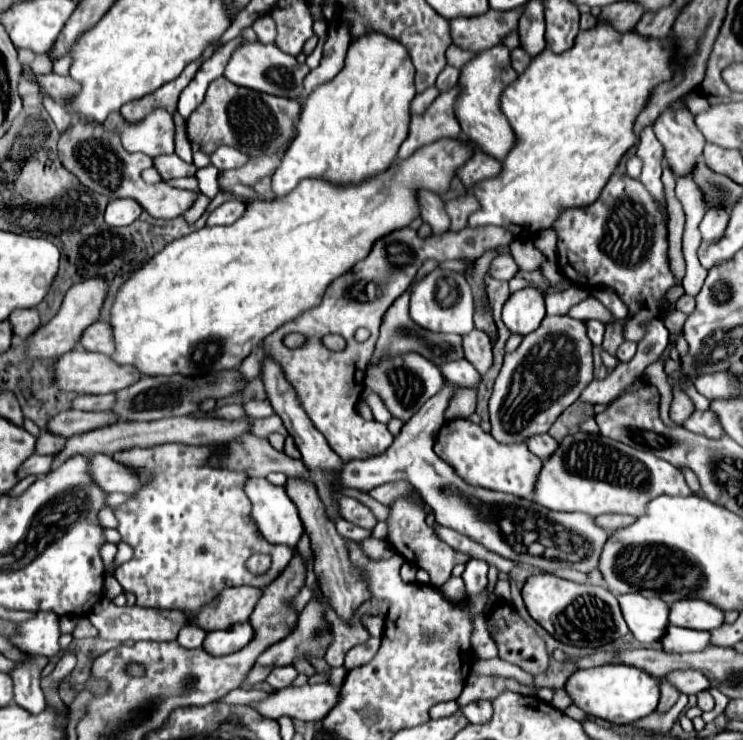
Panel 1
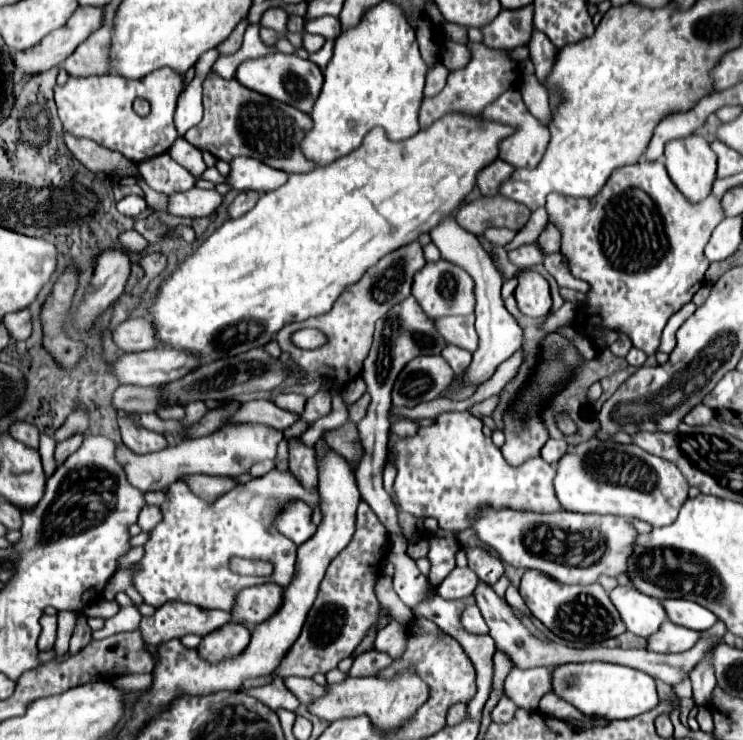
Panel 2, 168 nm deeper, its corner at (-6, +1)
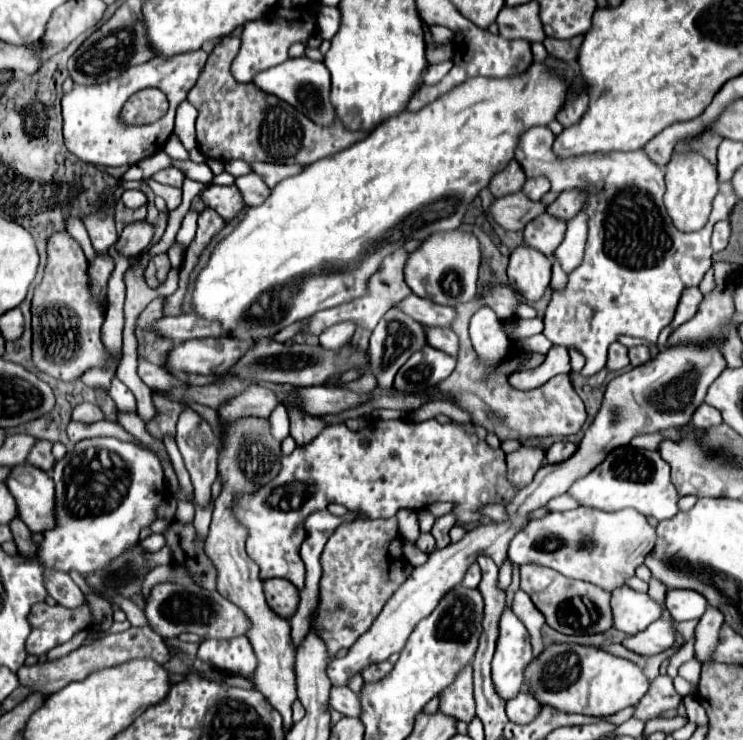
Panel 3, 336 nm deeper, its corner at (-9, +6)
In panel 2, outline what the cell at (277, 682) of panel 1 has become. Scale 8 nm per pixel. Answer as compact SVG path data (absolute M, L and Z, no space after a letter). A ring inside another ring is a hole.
M288 676L284 678L286 688L292 690L292 694L300 700L302 706L306 706L308 702L312 702L314 698L324 694L324 686L318 686L312 678L300 678L300 676Z

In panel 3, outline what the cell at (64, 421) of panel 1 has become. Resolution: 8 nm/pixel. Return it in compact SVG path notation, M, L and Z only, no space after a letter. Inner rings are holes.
M251 385L243 395L235 397L235 401L221 405L219 415L221 419L227 421L235 421L237 417L243 415L257 415L257 417L267 417L271 415L271 411L279 405L277 395L261 385Z

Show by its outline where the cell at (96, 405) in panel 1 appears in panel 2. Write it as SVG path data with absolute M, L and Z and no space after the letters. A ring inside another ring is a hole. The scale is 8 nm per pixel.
M120 386L110 398L116 410L124 412L154 412L158 402L158 388L156 386Z

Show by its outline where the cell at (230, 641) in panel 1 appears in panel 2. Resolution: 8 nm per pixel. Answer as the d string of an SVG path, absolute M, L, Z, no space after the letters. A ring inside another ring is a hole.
M226 624L216 632L210 632L202 638L198 652L204 660L220 662L230 656L238 656L250 642L250 630L244 624Z

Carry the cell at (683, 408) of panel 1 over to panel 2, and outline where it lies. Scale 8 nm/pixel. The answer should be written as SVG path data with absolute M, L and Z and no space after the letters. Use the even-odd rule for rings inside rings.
M698 404L696 408L692 408L686 416L684 416L684 422L690 424L690 426L698 426L698 424L710 424L714 420L714 412L704 406L704 404Z

